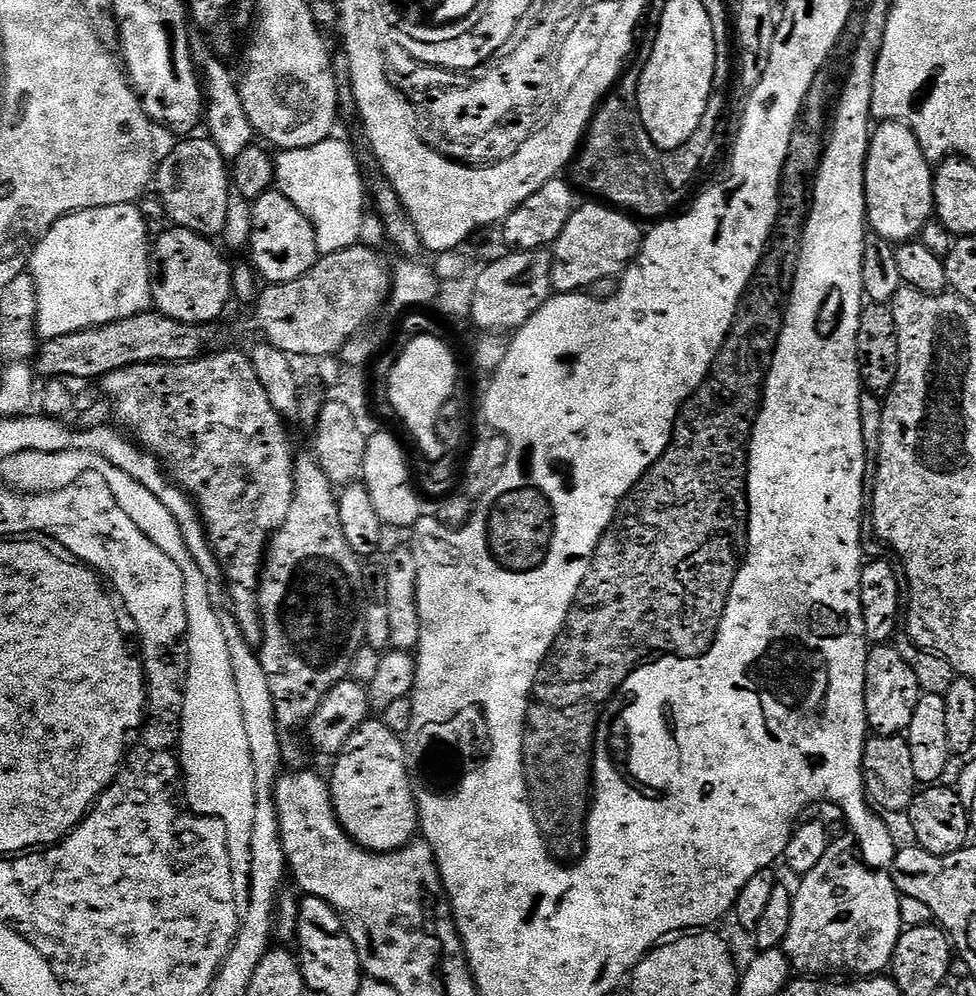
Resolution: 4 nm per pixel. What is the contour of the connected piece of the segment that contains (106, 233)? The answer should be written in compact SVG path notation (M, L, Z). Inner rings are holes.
M135 203L102 206L63 216L35 241L26 268L32 271L32 284L36 287L34 304L42 304L34 306L34 314L42 314L44 318L44 328L39 332L41 337L52 332L52 322L56 333L65 336L125 320L149 307L150 238L148 240L144 216L136 207Z

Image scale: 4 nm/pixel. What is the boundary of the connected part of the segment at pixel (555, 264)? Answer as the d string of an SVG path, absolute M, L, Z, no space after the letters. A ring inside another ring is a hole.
M600 202L588 203L592 204L584 204L581 208L579 205L569 215L562 234L552 246L551 282L560 294L588 290L584 288L607 276L619 277L640 250L642 228L640 232L636 225L639 223L631 215Z

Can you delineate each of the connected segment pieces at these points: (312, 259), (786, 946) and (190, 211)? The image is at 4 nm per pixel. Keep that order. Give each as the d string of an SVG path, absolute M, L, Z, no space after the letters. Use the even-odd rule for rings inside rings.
M265 190L261 196L251 201L250 208L252 208L250 216L252 229L250 227L247 229L246 245L248 244L248 252L252 255L251 267L255 275L259 279L261 276L268 284L285 284L294 282L299 276L309 272L318 258L318 253L312 226L302 213L279 190ZM266 214L270 214L270 222Z
M825 790L811 801L816 806L832 804L840 807L846 830L831 837L818 862L797 881L798 888L788 902L788 918L780 939L780 951L787 958L789 967L804 976L846 972L860 978L881 975L889 969L896 944L904 931L904 912L900 908L902 898L895 879L886 870L895 863L898 844L895 844L887 824L882 820L884 818L872 809L866 792L857 790L852 800L856 808L852 808L851 802L842 793Z
M209 137L193 138L183 139L184 142L176 145L161 164L159 161L154 174L154 190L156 188L162 208L175 227L211 236L225 227L229 217L228 184L221 167L226 159Z

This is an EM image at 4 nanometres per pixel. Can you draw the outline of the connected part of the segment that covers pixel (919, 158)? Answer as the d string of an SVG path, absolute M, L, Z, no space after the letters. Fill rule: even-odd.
M885 120L877 125L867 137L862 159L862 197L866 224L884 240L911 241L917 235L916 215L920 212L920 195L926 192L926 177L929 175L924 165L926 156L916 141L916 135L904 124Z

